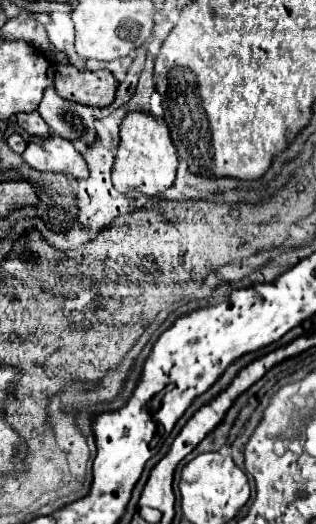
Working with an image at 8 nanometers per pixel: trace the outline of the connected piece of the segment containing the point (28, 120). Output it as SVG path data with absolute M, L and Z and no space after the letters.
M33 111L33 113L19 113L19 115L17 115L17 123L19 123L29 135L39 135L39 137L47 137L47 135L49 135L49 127L47 127L47 123L39 117L37 111Z

